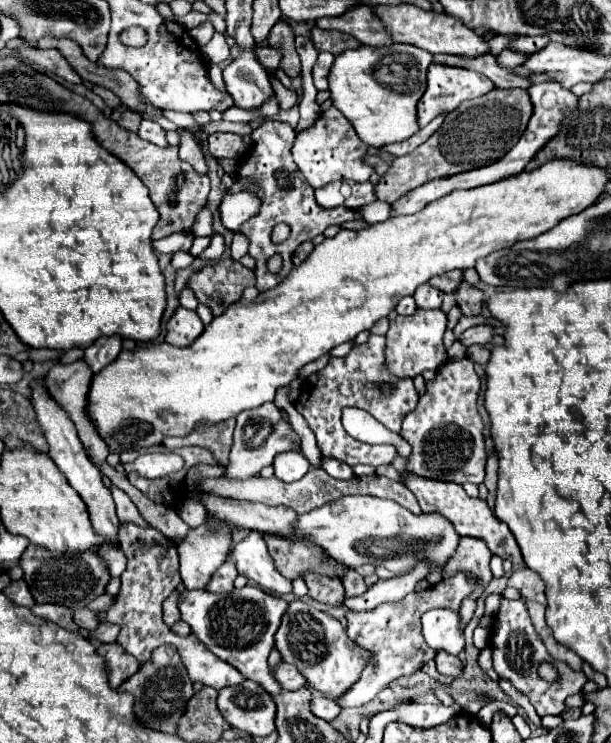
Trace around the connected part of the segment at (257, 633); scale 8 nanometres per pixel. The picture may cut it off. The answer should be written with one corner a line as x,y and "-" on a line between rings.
242,587
230,591
230,595
214,595
210,591
184,591
178,599
178,609
182,613
182,621
190,625
192,635
196,635
208,651
212,651
218,659
236,667
246,679
260,683
272,697
280,693
280,685
270,675
268,655
274,647
274,635
280,627
282,615
286,613
286,601
274,597
258,587

